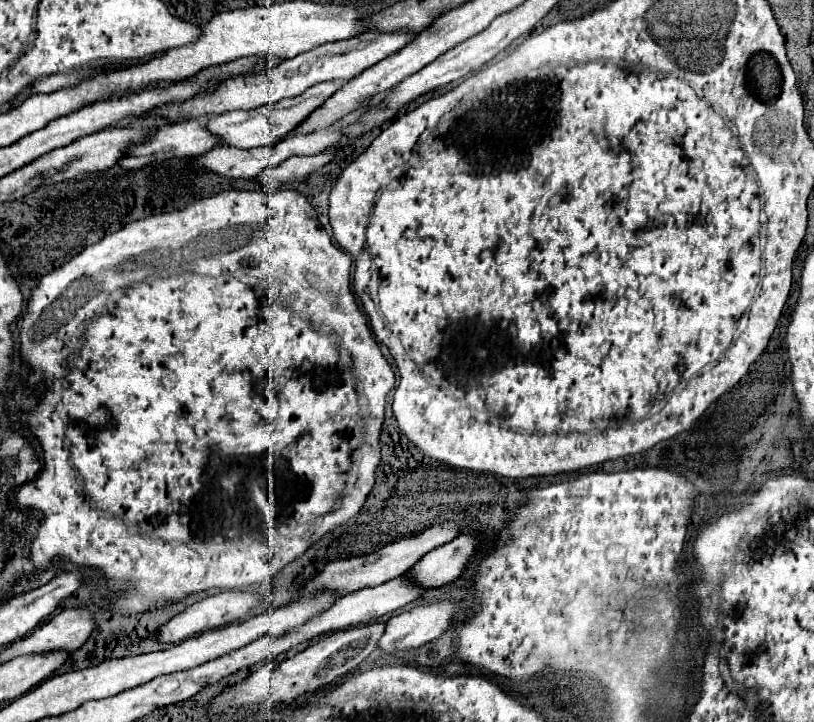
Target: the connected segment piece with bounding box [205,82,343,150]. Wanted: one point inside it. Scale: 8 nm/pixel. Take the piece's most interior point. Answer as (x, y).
(264, 126)

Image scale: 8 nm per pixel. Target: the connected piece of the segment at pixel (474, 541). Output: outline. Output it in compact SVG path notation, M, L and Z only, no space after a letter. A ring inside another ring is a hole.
M463 532L451 542L427 552L419 562L411 566L411 570L407 570L407 578L423 588L439 588L449 584L463 574L479 542L483 540L477 534Z

